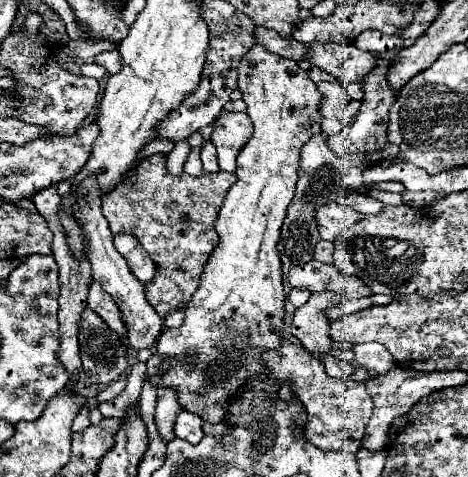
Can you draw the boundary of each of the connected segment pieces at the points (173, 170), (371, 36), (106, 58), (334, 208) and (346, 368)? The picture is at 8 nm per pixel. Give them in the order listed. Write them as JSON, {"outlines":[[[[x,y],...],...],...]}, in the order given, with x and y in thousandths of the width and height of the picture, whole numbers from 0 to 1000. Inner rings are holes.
{"outlines":[[[[391,294],[374,302],[374,310],[357,323],[357,361],[370,369],[391,369],[391,344],[408,319],[408,306]]],[[[780,67],[759,84],[759,96],[788,109],[827,109],[827,105],[857,101],[861,84],[853,84],[848,75],[814,71],[814,67]]],[[[246,101],[246,105],[233,105],[233,109],[216,109],[216,113],[207,113],[207,117],[203,117],[203,130],[216,134],[216,138],[224,138],[233,155],[246,155],[246,151],[259,143],[263,122],[259,122],[254,105]]],[[[699,428],[699,432],[682,436],[677,461],[682,461],[686,499],[716,507],[737,478],[750,478],[767,461],[776,461],[776,449],[767,449],[741,432],[729,432],[729,428]]],[[[694,738],[690,746],[686,746],[686,763],[690,763],[690,771],[694,771],[694,780],[703,784],[703,788],[712,788],[712,792],[733,792],[733,797],[741,797],[746,788],[750,788],[750,763],[746,759],[737,759],[737,755],[724,755],[720,746],[712,746],[712,742],[703,742],[703,738]]]]}

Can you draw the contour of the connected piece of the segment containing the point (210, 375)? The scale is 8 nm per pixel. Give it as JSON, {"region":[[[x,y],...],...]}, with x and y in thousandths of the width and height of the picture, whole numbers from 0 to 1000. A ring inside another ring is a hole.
{"region":[[[541,96],[511,134],[511,189],[519,193],[519,210],[528,218],[528,239],[541,256],[541,285],[519,306],[506,327],[506,382],[489,394],[481,428],[472,432],[459,478],[468,486],[468,516],[451,532],[442,562],[434,566],[425,604],[417,608],[400,662],[387,688],[357,688],[335,713],[335,738],[344,746],[387,746],[382,767],[365,771],[353,788],[335,797],[335,809],[370,809],[382,818],[382,843],[391,860],[408,860],[425,868],[434,881],[468,885],[481,876],[476,847],[502,830],[506,813],[519,813],[528,797],[545,780],[562,780],[558,738],[596,725],[605,709],[605,646],[609,646],[609,612],[600,595],[600,541],[596,541],[596,499],[600,470],[613,449],[613,432],[630,411],[630,382],[639,369],[639,314],[665,285],[686,277],[682,239],[690,197],[677,189],[673,172],[660,164],[652,147],[639,143],[630,126],[596,122],[566,101]],[[476,671],[489,675],[485,696],[502,696],[502,713],[476,713],[476,700],[464,700],[464,679]]]}

